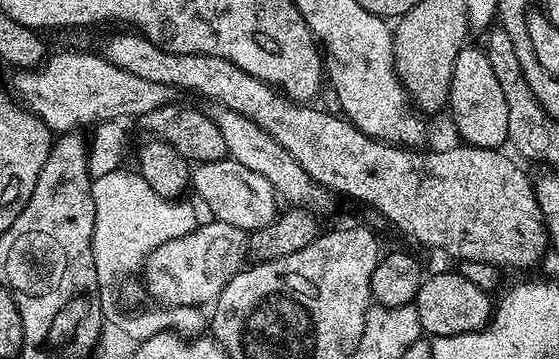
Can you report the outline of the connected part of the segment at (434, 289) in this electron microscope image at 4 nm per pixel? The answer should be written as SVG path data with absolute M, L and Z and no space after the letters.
M467 273L432 274L429 278L427 275L421 281L414 305L423 333L433 338L483 330L494 317L494 302L490 294L478 288Z

